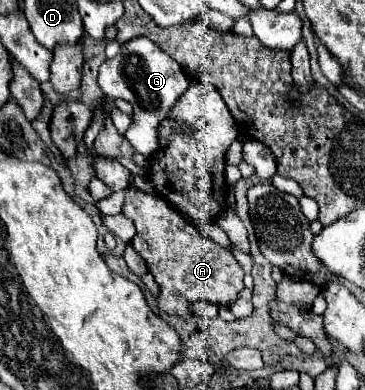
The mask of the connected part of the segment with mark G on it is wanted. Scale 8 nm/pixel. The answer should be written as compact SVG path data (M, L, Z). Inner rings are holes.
M135 37L121 45L121 53L113 59L107 59L99 67L99 87L107 99L125 99L133 105L133 125L125 133L133 149L145 157L151 157L157 149L155 131L159 121L169 117L171 107L177 103L179 95L187 89L185 71L171 57L167 57L151 39Z

